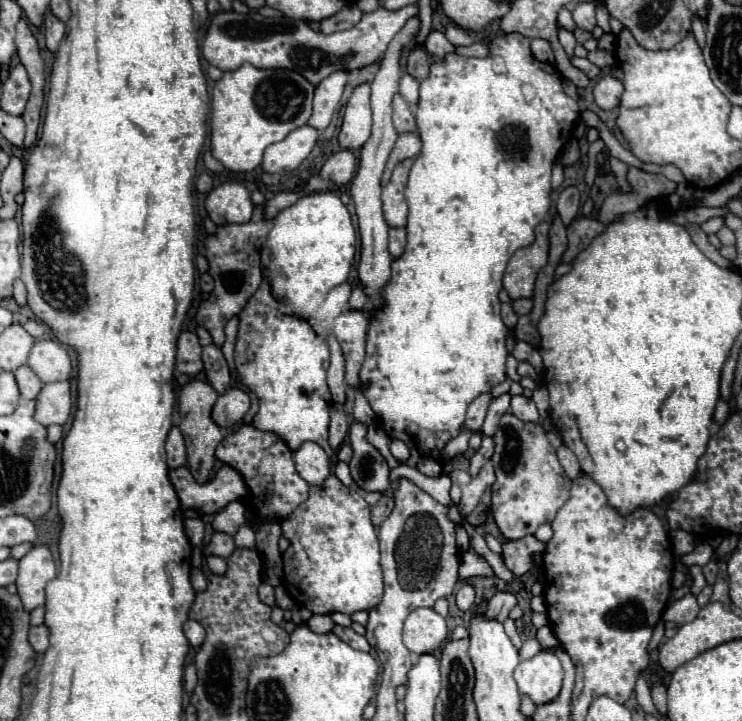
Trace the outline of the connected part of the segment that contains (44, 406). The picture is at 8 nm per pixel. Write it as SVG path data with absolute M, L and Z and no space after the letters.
M68 381L46 383L36 397L34 419L44 427L64 425L70 417L70 409L72 409L70 383Z

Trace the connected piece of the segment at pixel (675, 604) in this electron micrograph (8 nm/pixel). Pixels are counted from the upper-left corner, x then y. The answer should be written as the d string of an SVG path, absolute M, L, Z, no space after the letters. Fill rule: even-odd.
M688 593L688 595L684 595L682 599L672 601L672 603L666 607L662 619L665 622L668 621L674 622L676 625L684 625L684 623L688 623L688 621L694 621L698 611L700 611L700 607L698 607L698 603L696 603L696 595Z

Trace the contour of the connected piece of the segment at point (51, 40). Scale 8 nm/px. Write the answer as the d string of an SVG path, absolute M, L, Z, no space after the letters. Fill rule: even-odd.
M48 13L44 19L44 29L46 29L46 47L48 47L48 51L54 53L64 37L64 23L58 17L54 17L52 13Z

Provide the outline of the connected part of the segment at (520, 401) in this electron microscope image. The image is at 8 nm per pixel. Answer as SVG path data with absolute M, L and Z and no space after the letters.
M524 395L512 397L510 409L512 409L512 415L520 417L522 421L538 421L538 409L536 409L534 401L532 399L526 399Z

